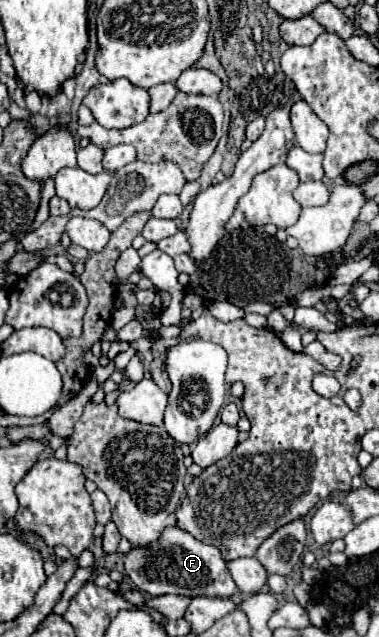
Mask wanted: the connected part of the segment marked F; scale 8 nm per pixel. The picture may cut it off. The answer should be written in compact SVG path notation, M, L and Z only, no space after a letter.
M179 526L167 528L163 536L149 546L133 548L125 556L125 572L139 590L151 596L181 594L189 598L195 596L231 598L239 592L227 570L227 562L219 554L219 548L195 540L191 534L179 530Z

